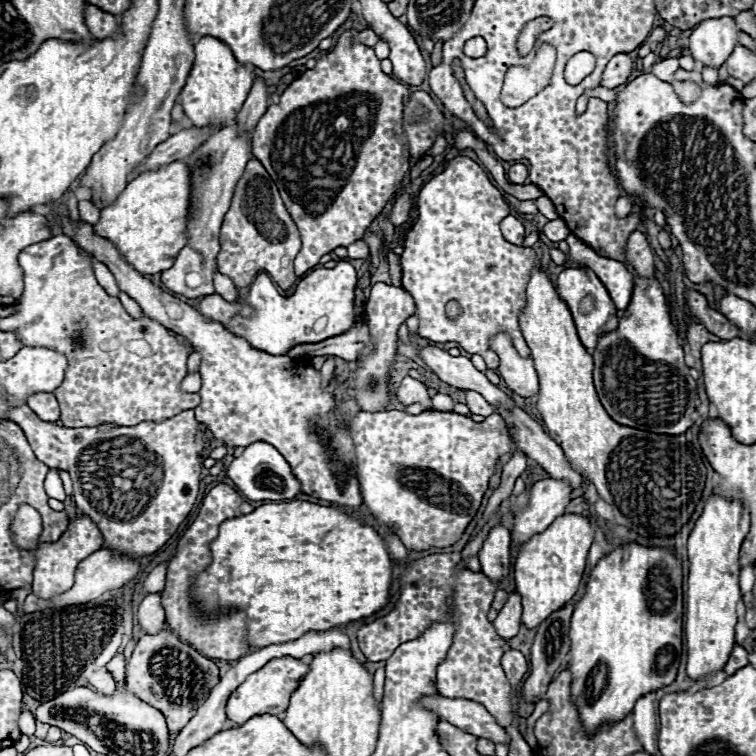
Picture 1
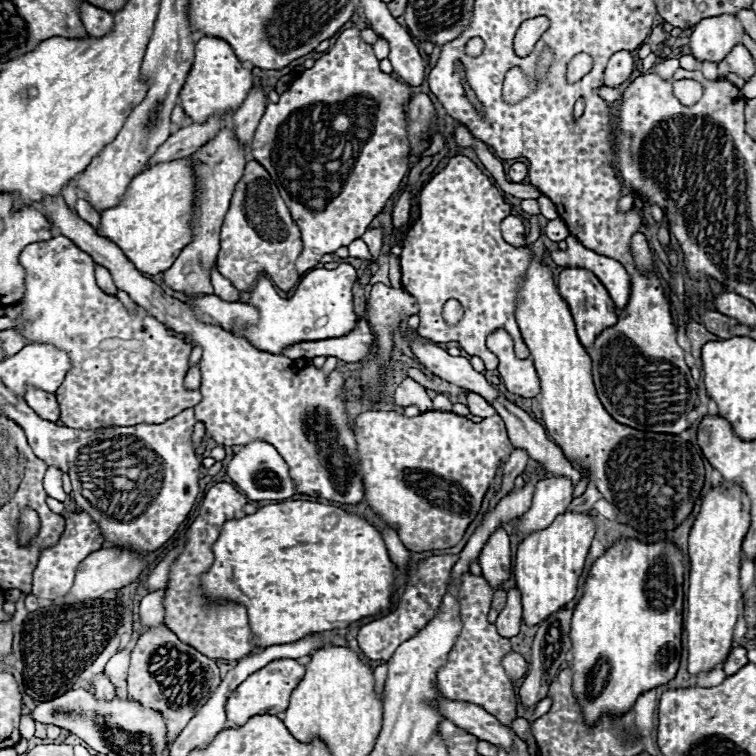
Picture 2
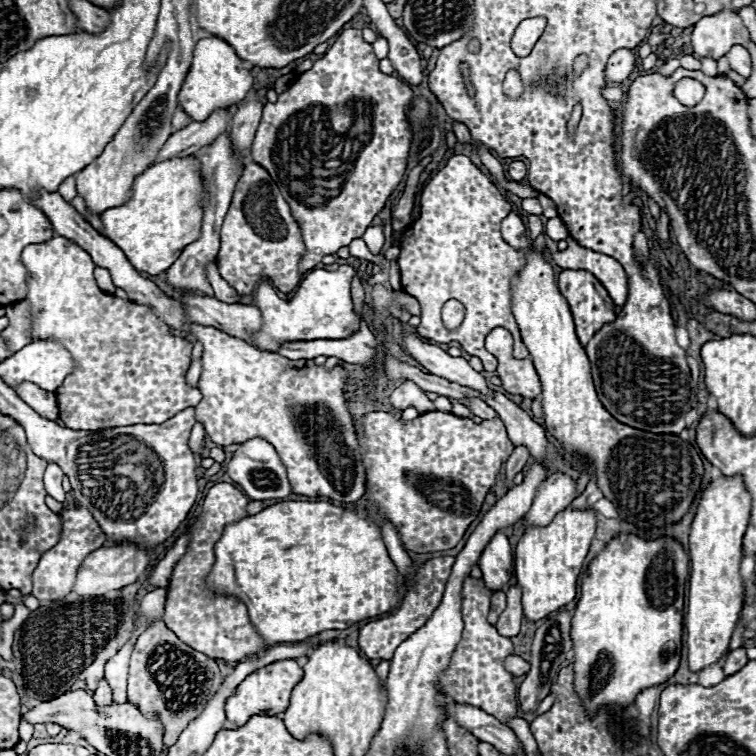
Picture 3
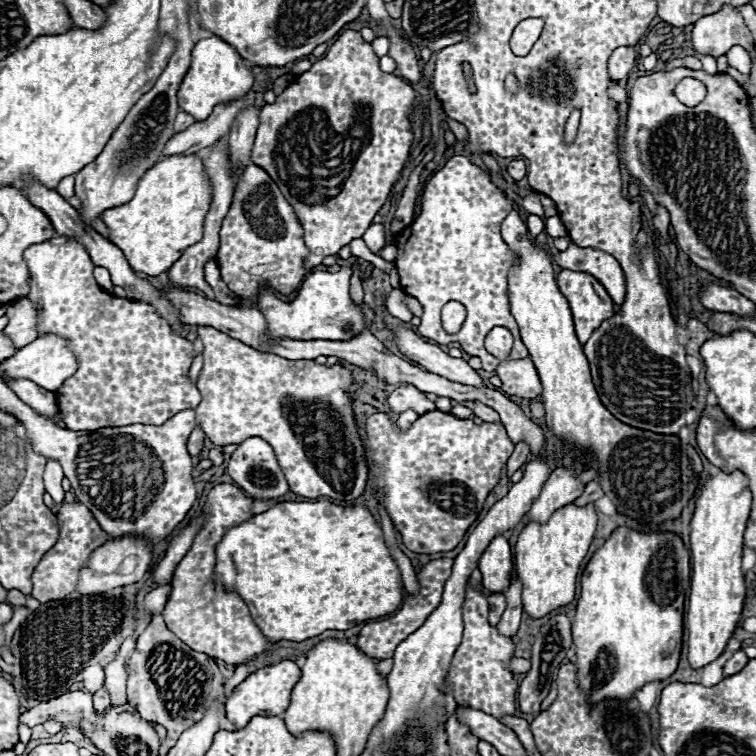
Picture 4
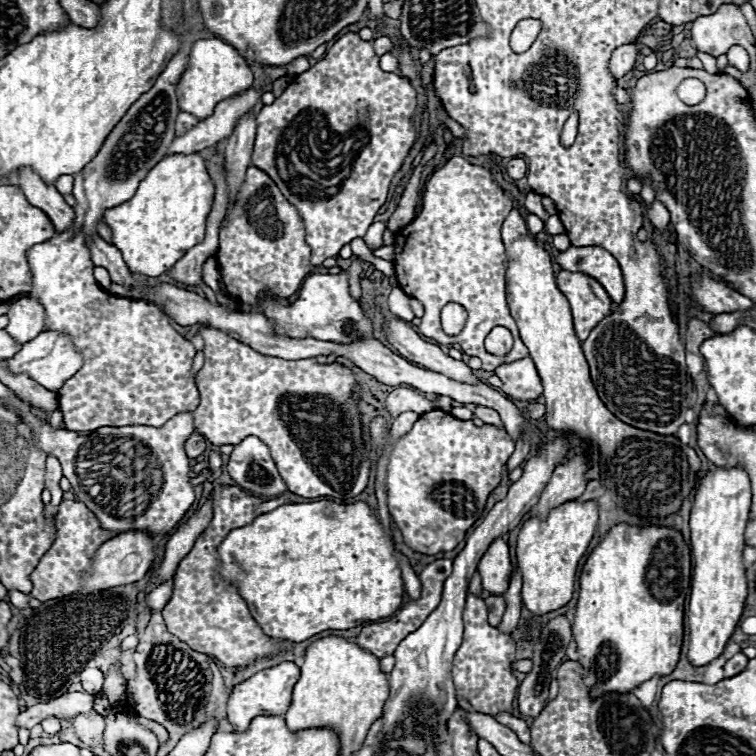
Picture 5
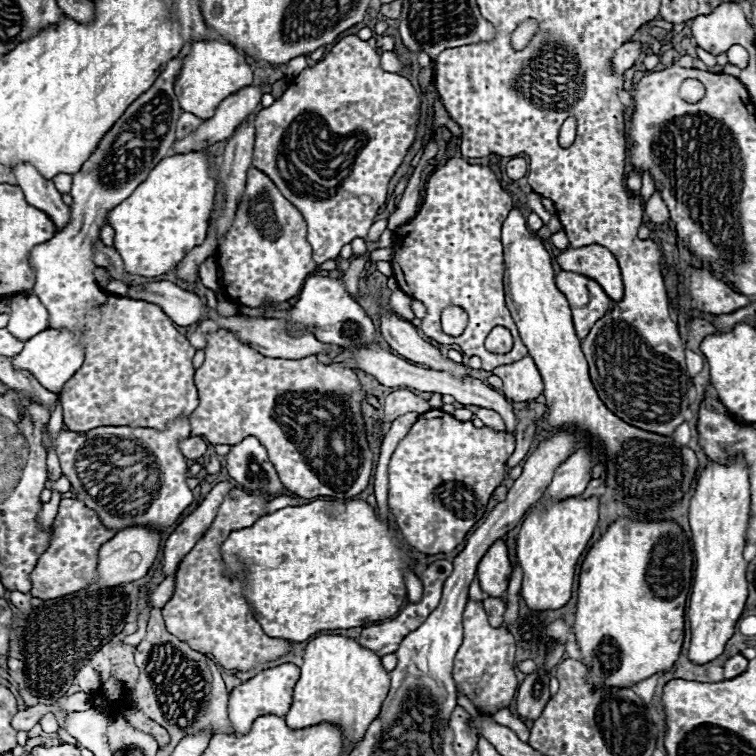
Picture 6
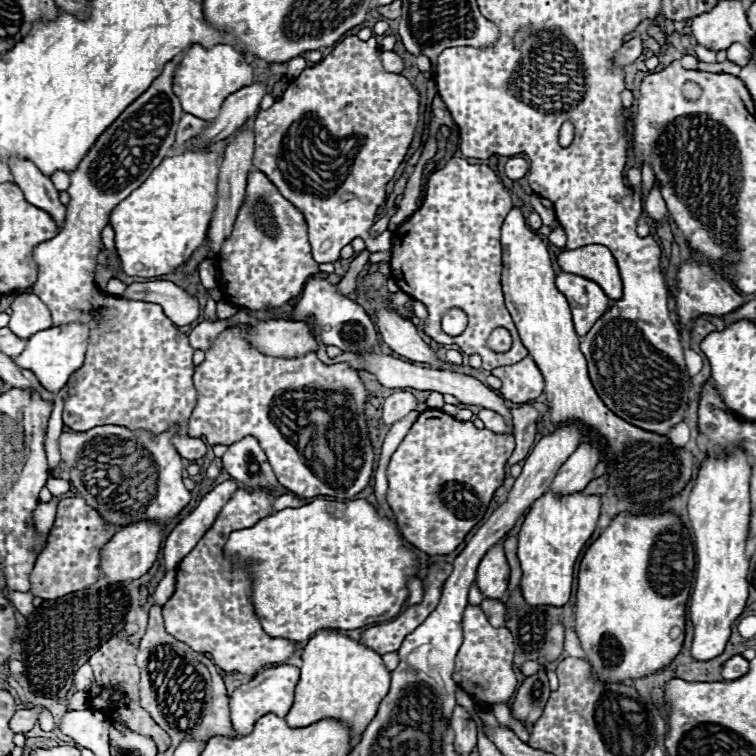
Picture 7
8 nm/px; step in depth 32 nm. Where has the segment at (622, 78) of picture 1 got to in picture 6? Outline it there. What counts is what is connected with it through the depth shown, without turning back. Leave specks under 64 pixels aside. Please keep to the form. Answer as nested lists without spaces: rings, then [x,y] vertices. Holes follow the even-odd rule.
[[[632,40],[632,42],[626,42],[624,46],[620,46],[612,58],[612,70],[616,74],[624,74],[628,68],[634,66],[634,62],[638,60],[642,52],[642,44],[638,40]]]

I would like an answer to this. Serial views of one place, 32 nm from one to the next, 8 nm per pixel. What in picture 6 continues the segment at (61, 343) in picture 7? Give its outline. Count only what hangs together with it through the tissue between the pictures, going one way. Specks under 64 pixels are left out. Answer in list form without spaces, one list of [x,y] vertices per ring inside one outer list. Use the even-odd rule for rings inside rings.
[[[44,330],[38,336],[30,338],[24,344],[24,350],[16,354],[10,362],[14,370],[28,370],[46,390],[60,392],[66,380],[70,380],[74,372],[82,366],[84,356],[82,356],[82,348],[78,346],[78,334],[66,330]]]

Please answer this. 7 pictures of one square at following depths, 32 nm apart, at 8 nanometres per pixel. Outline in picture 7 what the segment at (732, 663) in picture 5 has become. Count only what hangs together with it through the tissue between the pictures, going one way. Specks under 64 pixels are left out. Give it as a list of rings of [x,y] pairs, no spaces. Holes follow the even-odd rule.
[[[738,654],[738,656],[732,656],[732,658],[724,664],[722,676],[724,676],[726,680],[736,680],[738,676],[744,676],[744,674],[746,674],[746,668],[748,668],[748,660]]]

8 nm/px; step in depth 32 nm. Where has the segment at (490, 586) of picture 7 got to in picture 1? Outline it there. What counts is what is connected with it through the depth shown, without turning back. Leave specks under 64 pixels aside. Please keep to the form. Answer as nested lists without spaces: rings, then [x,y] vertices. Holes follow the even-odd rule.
[[[496,524],[488,532],[488,536],[478,552],[478,558],[482,564],[482,572],[486,576],[490,576],[494,582],[508,576],[508,570],[510,570],[510,530],[502,524]]]

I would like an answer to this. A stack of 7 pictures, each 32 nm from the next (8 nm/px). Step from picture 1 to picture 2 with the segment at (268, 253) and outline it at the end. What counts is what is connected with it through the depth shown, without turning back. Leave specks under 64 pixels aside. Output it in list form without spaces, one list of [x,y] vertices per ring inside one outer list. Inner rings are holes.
[[[256,160],[246,164],[244,176],[236,184],[230,210],[222,224],[220,244],[222,248],[218,252],[216,268],[238,290],[250,290],[262,272],[284,292],[288,292],[300,280],[294,268],[294,262],[302,252],[300,230],[290,218],[290,212],[280,198],[278,186]]]

